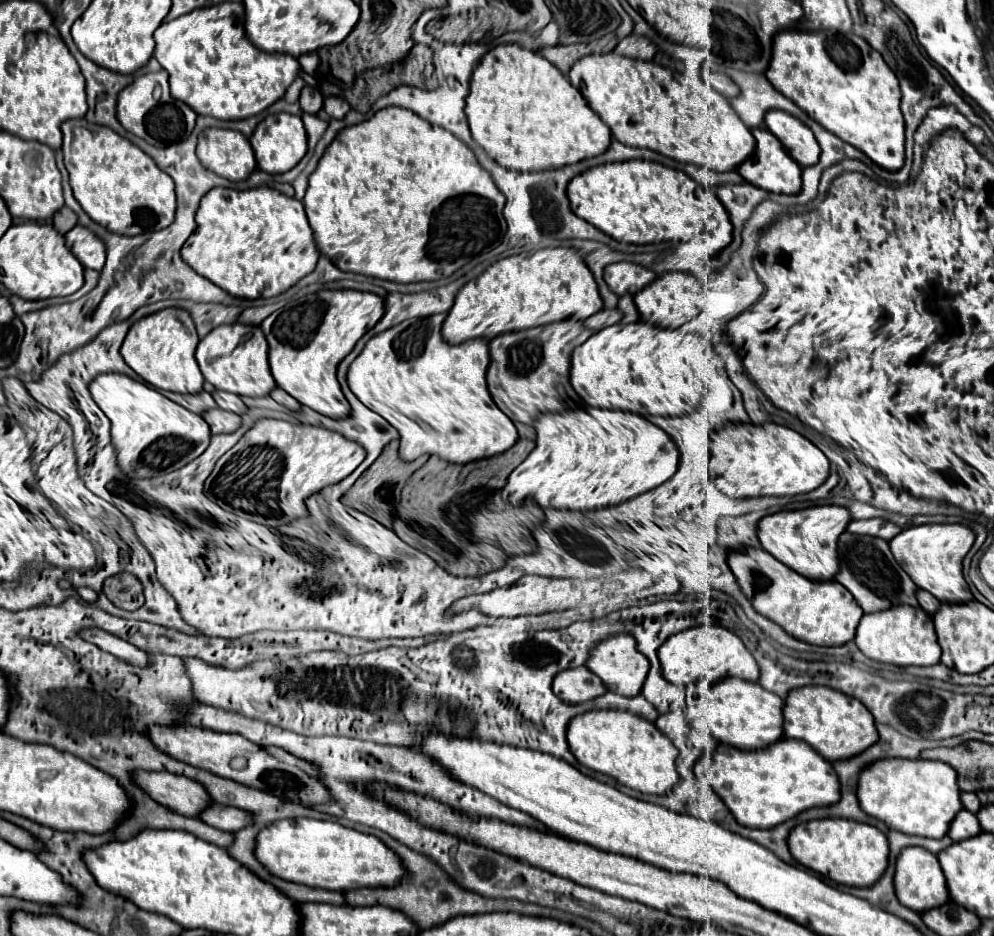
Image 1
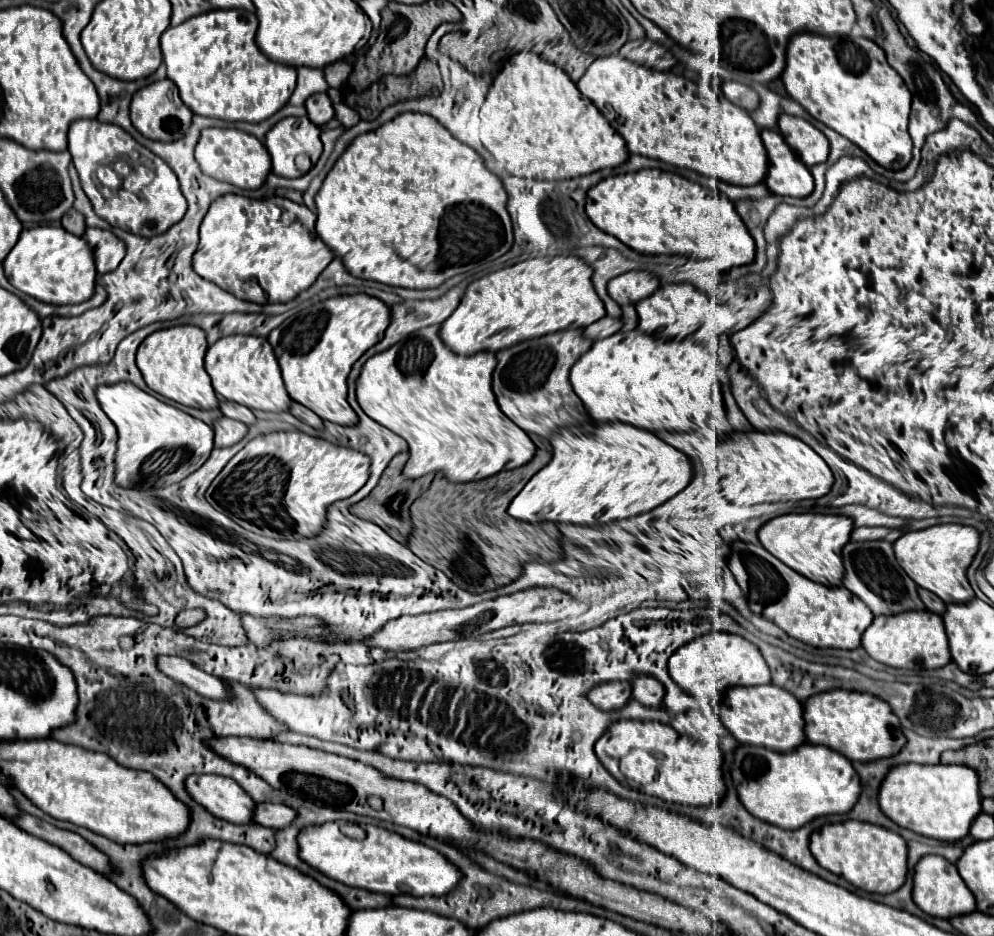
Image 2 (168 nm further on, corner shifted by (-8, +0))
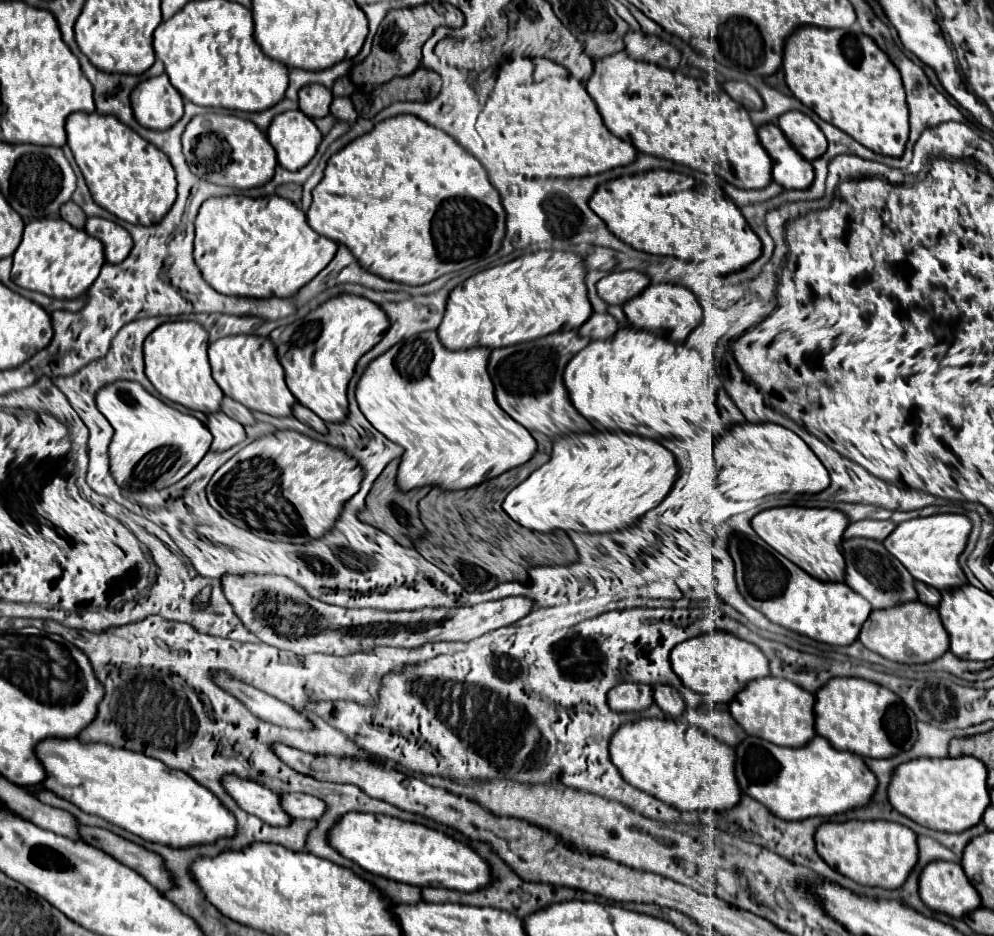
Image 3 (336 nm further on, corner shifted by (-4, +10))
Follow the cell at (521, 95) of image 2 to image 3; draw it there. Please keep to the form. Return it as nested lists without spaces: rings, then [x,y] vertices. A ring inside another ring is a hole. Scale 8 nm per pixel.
[[[518,58],[502,66],[496,86],[484,104],[478,122],[478,134],[482,136],[488,152],[500,160],[508,172],[528,178],[584,178],[608,172],[618,166],[628,166],[636,160],[636,150],[618,136],[610,134],[602,122],[596,102],[586,92],[584,84],[574,80],[566,68],[542,58]]]

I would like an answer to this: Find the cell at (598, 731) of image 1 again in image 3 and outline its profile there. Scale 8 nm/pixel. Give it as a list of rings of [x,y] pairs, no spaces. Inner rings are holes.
[[[644,718],[638,722],[624,724],[622,728],[618,728],[618,734],[614,734],[614,740],[610,740],[610,756],[628,784],[656,796],[658,800],[682,812],[702,812],[702,810],[724,812],[724,810],[732,810],[742,798],[740,786],[736,782],[736,774],[734,774],[734,762],[736,762],[734,748],[716,740],[708,732],[696,726],[690,726],[686,720]]]

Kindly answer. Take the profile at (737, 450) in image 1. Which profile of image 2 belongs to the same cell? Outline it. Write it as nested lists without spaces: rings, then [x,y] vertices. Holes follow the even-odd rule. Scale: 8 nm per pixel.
[[[778,430],[730,432],[720,442],[718,470],[720,470],[722,496],[728,502],[742,506],[820,498],[830,490],[834,482],[832,470],[822,456],[818,456],[800,438]]]

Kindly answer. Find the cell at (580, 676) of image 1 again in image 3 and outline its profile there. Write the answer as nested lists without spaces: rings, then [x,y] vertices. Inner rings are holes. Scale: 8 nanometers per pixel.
[[[624,682],[618,688],[610,690],[608,704],[616,712],[642,712],[654,704],[654,690],[648,684]]]

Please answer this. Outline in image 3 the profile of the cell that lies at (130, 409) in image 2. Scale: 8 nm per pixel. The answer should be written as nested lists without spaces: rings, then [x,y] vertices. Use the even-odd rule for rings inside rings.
[[[114,382],[96,394],[98,410],[114,428],[110,470],[120,488],[162,490],[184,478],[210,450],[210,430],[194,416],[178,412],[148,394],[138,382]],[[186,466],[186,472],[180,472]]]

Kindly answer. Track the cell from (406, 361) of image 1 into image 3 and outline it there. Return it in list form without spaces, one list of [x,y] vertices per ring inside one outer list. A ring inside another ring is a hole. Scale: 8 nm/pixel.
[[[422,332],[392,346],[366,368],[356,388],[356,400],[368,422],[390,442],[404,448],[396,476],[396,484],[402,492],[422,486],[438,486],[448,492],[474,488],[500,476],[502,472],[526,464],[534,456],[536,440],[526,428],[514,424],[514,420],[510,420],[510,416],[498,408],[494,384],[486,370],[488,356],[490,350],[486,348],[470,348],[458,352],[446,350],[440,344],[436,332]]]

